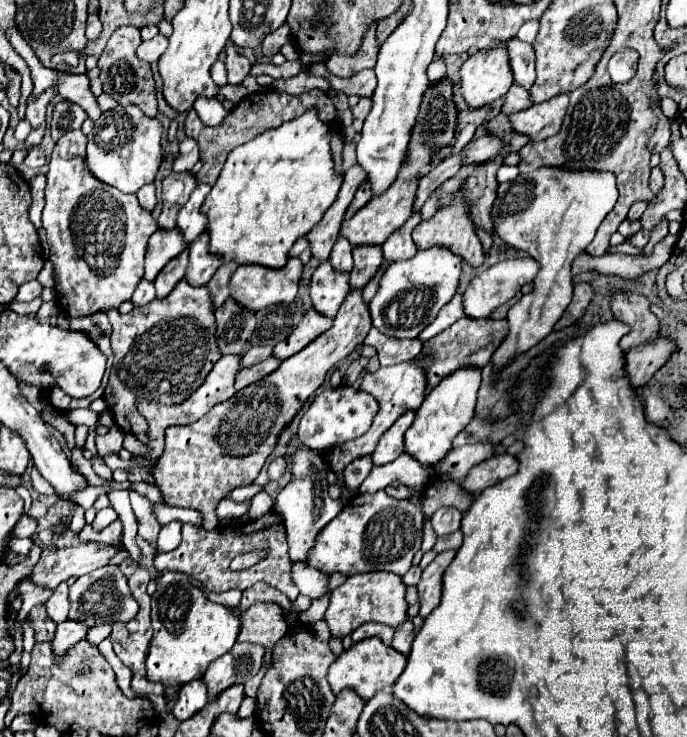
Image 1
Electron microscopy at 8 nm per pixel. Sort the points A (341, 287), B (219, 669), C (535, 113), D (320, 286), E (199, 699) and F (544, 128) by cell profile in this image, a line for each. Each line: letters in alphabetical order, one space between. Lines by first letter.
A D
B
C F
E

